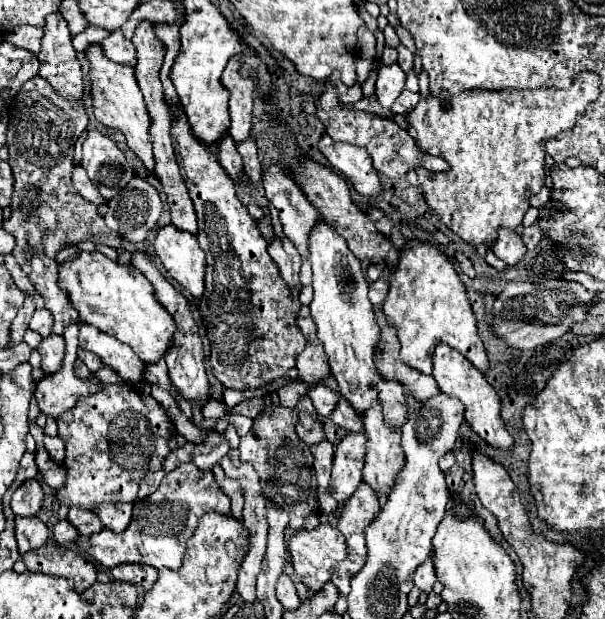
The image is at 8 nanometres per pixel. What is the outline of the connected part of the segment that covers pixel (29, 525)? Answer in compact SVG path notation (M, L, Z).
M16 518L16 542L20 554L44 546L48 542L46 524L40 518Z

